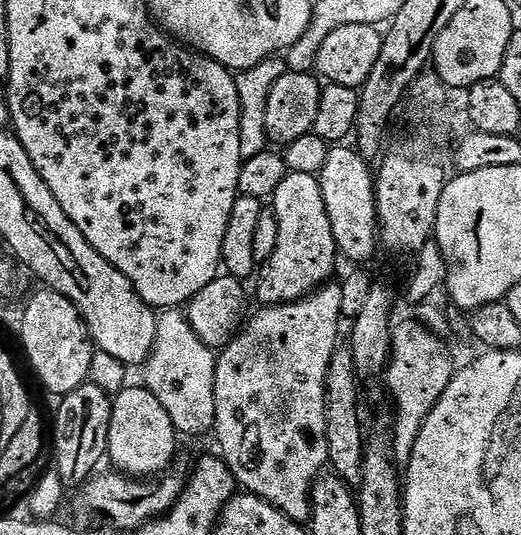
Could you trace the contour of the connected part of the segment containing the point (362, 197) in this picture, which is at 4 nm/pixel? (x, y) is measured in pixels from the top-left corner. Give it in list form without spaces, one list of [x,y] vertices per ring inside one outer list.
[[[337,144],[330,149],[327,164],[323,164],[319,177],[323,204],[327,204],[327,220],[331,220],[331,232],[335,232],[340,257],[350,258],[353,264],[365,264],[379,250],[377,184],[370,163],[352,145]]]

